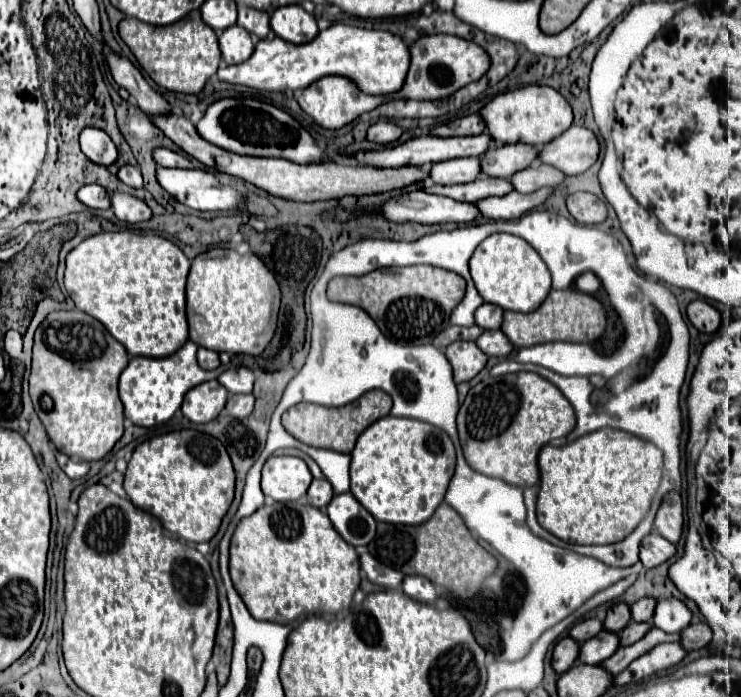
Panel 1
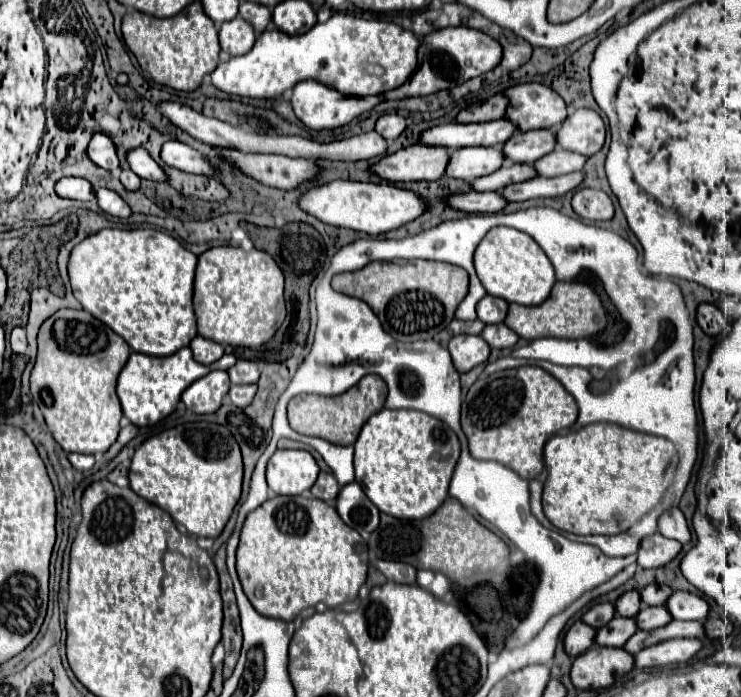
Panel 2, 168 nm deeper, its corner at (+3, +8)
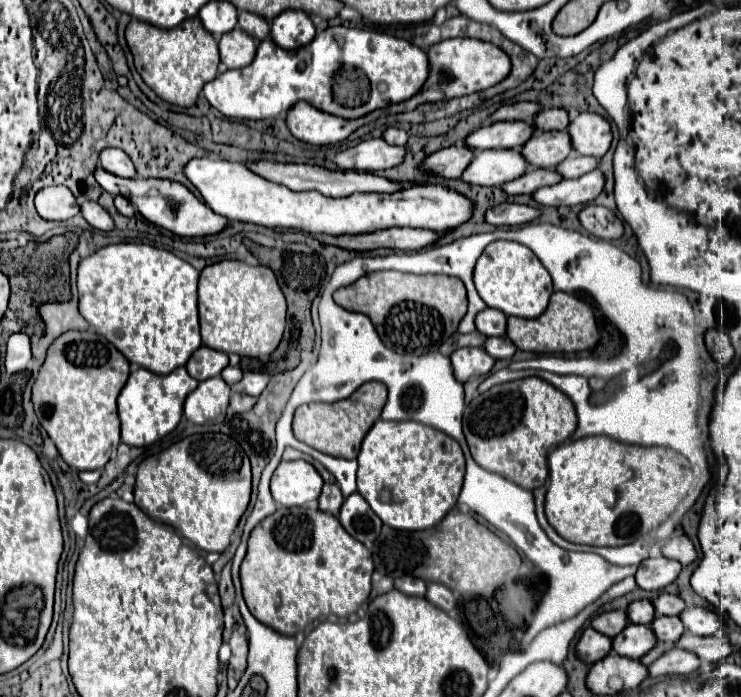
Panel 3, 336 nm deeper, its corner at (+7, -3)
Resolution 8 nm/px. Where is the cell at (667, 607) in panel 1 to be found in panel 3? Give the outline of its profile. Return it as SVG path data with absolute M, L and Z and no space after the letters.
M686 608L680 620L686 624L686 630L696 636L714 636L724 626L722 618L710 608Z

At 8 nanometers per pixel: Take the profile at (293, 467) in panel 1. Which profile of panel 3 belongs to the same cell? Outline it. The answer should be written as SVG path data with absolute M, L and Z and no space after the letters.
M294 460L280 462L272 476L270 490L274 500L282 506L304 506L320 496L322 484L322 476L310 462Z

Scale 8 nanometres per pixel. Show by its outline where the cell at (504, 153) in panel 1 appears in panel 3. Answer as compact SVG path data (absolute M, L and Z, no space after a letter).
M536 130L522 148L528 164L536 168L556 168L556 164L562 162L570 152L570 134L566 130Z

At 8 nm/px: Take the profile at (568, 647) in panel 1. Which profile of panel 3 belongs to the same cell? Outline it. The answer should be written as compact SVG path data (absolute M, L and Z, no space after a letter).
M586 628L576 650L580 660L584 660L586 664L594 664L596 660L602 660L612 652L612 638L596 632L594 628Z

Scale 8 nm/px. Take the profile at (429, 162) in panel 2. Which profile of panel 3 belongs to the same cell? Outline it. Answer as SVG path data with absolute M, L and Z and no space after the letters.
M464 144L442 148L424 160L422 170L444 178L460 178L462 172L468 168L472 156L474 156L474 150L466 148Z

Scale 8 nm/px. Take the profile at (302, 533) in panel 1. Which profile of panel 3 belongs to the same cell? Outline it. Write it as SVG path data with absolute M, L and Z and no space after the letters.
M280 508L252 530L248 540L248 554L240 568L240 580L244 600L252 616L280 634L294 636L296 632L302 632L310 622L330 614L354 614L370 596L372 572L374 562L370 550L362 542L354 540L342 528L336 516L308 508Z

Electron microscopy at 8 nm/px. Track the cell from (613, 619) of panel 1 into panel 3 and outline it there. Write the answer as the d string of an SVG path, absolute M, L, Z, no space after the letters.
M650 600L632 602L628 608L628 618L634 624L652 624L654 620L654 606Z

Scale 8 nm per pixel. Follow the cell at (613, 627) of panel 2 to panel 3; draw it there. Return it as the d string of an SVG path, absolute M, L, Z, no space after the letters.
M628 624L624 632L614 636L614 652L620 656L642 658L656 646L656 636L650 626Z

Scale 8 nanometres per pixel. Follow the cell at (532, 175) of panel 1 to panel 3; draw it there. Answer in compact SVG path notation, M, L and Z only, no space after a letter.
M568 156L562 164L556 166L556 170L564 176L564 178L580 178L582 174L598 168L598 158L594 156Z

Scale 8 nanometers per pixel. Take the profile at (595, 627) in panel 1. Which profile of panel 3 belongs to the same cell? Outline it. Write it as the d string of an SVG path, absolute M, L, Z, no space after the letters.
M610 610L592 620L592 628L614 638L618 632L622 632L628 626L628 614L624 610Z

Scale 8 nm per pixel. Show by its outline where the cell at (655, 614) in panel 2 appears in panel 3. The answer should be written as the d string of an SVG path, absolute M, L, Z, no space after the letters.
M658 616L658 618L654 618L652 630L656 632L658 642L662 642L662 644L674 644L686 632L686 628L684 628L684 624L678 616Z

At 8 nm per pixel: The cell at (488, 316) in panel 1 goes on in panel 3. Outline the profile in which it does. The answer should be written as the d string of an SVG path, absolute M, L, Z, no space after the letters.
M486 308L476 316L476 328L484 336L504 336L506 334L506 314L494 308Z

